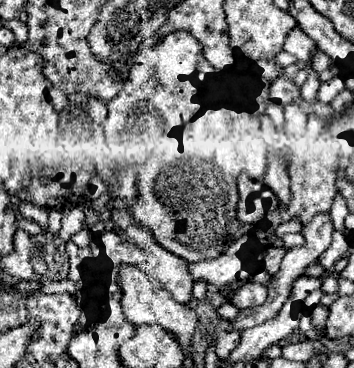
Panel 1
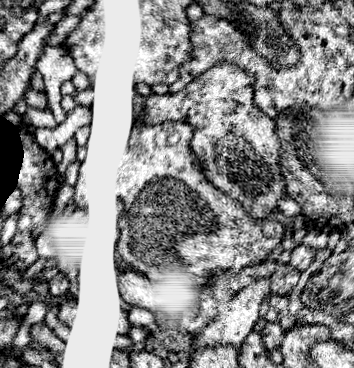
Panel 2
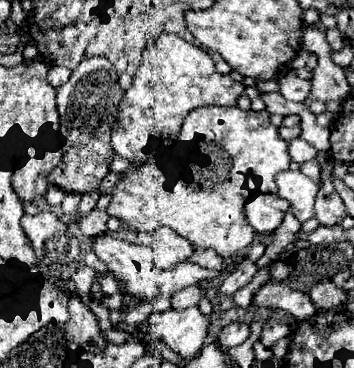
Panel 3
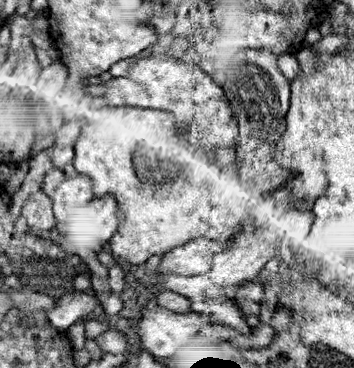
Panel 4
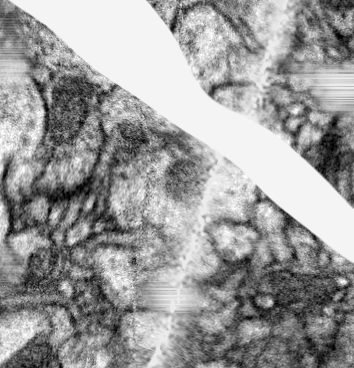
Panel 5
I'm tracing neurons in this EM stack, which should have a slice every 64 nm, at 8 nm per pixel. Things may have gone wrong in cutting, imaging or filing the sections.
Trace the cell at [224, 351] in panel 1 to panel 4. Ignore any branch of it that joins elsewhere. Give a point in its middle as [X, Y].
[112, 341]

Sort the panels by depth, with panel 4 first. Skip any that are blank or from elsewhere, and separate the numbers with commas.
4, 3, 5, 2, 1

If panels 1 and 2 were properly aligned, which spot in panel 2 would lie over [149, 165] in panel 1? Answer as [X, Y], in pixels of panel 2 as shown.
[220, 199]

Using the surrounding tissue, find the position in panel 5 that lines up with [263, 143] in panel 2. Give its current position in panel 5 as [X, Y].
[108, 111]

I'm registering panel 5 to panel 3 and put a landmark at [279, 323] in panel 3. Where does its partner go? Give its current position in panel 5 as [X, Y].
[275, 352]

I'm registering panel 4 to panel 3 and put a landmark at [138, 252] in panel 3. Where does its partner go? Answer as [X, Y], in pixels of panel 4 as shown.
[226, 259]

